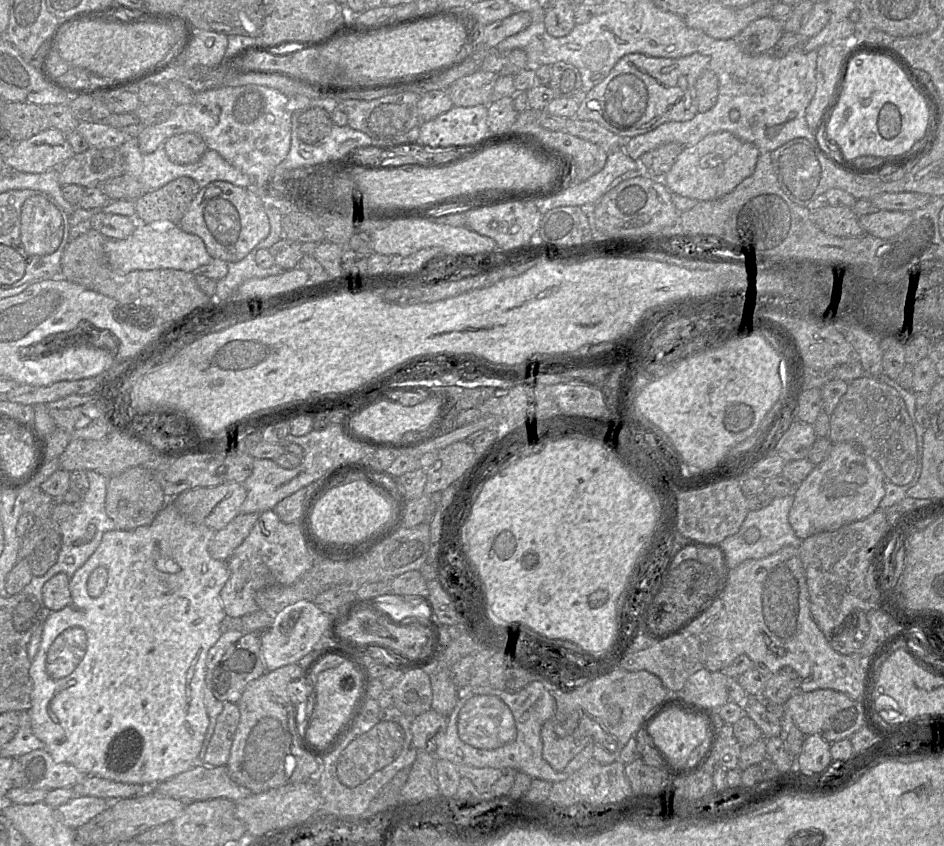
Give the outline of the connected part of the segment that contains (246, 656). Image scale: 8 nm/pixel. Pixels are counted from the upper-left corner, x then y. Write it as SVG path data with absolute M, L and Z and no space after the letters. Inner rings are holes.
M244 633L214 669L212 693L221 702L237 704L246 686L265 672L260 633Z

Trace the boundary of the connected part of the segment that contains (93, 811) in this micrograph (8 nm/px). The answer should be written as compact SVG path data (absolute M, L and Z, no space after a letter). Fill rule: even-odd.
M73 797L67 803L56 808L59 819L67 827L76 830L103 812L111 802L98 797Z

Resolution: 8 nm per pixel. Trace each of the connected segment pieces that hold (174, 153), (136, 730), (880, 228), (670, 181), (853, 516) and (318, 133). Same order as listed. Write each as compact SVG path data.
M194 133L173 135L163 145L168 158L178 165L193 164L208 150L204 140Z
M169 501L150 525L135 530L112 530L104 533L101 543L90 558L70 578L71 603L47 617L40 646L31 661L32 704L28 710L33 734L45 745L56 763L76 767L86 776L116 782L153 786L189 770L196 764L209 725L204 705L206 658L209 649L223 633L226 617L221 591L230 577L226 561L216 560L209 553L209 544L216 531L187 520Z
M875 209L872 213L859 215L859 224L865 233L879 238L891 238L909 226L913 212Z
M727 131L709 134L697 144L685 147L665 177L671 193L698 201L720 198L734 190L754 170L759 149Z
M833 443L828 457L815 465L806 479L795 488L789 523L802 541L820 532L834 531L863 520L879 509L885 496L885 475L879 464L857 444Z
M311 100L309 105L291 113L291 128L297 130L302 141L319 145L331 132L334 123L329 111Z

